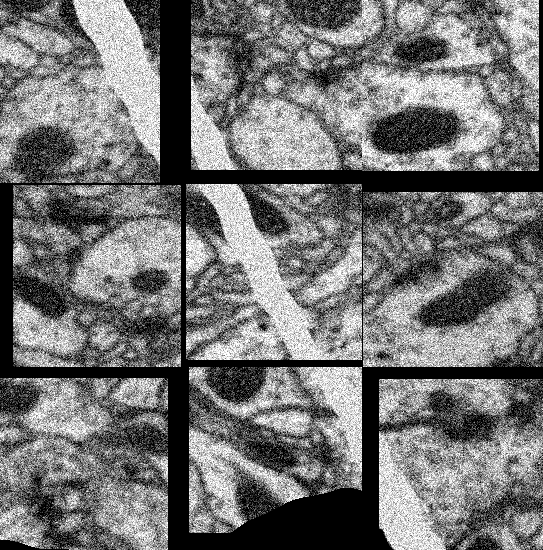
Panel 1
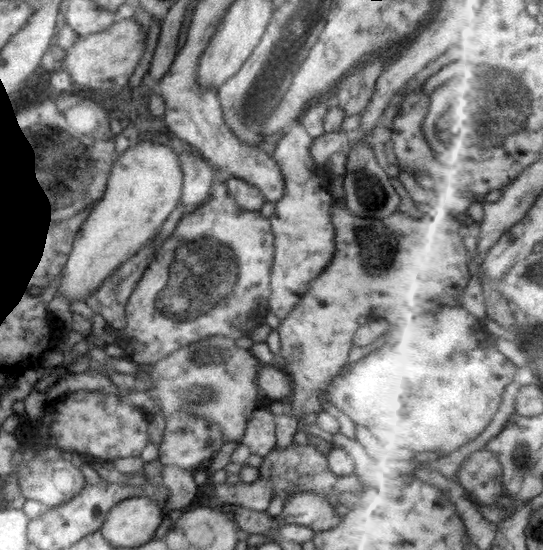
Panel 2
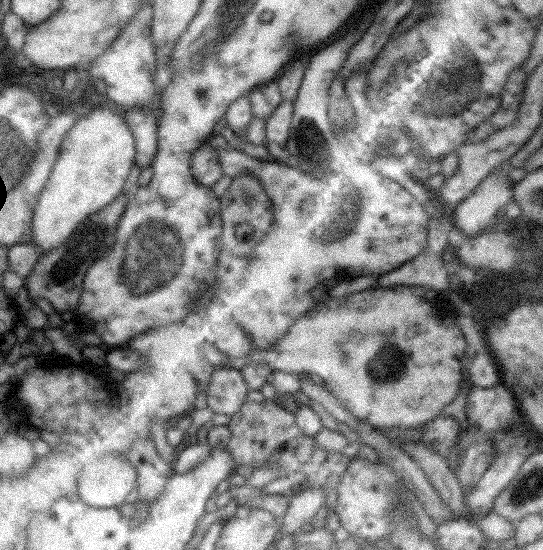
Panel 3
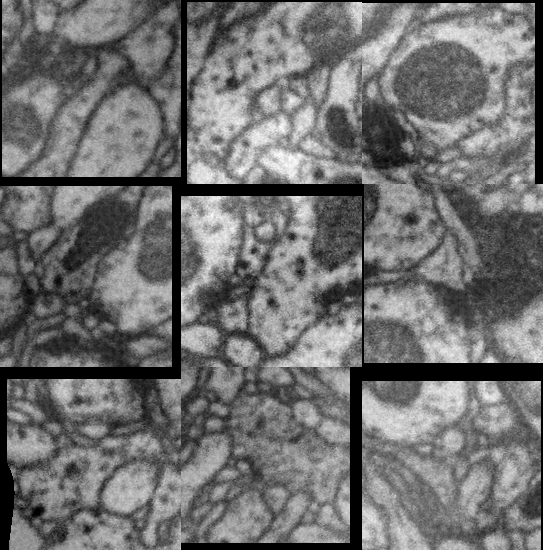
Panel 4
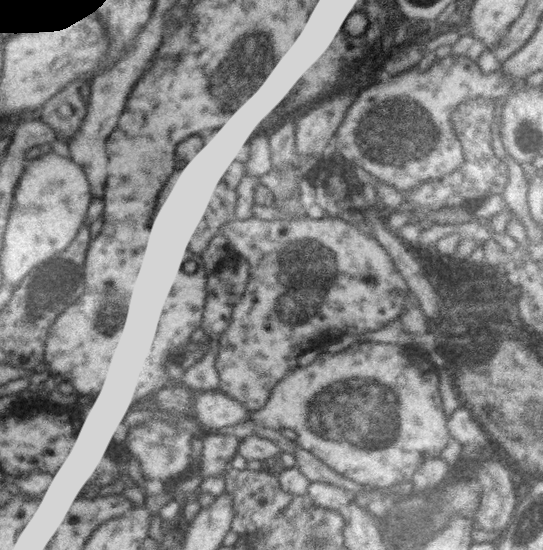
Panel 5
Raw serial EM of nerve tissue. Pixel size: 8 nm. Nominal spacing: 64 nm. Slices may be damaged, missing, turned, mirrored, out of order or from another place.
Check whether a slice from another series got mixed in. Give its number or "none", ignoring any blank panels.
1

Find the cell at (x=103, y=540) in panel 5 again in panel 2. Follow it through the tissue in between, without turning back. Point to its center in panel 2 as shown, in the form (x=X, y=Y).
(x=134, y=522)

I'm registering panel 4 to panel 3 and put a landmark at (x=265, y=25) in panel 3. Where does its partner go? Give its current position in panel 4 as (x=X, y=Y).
(x=297, y=14)

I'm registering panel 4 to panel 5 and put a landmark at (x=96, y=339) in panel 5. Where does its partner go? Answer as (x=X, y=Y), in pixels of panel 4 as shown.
(x=145, y=279)

